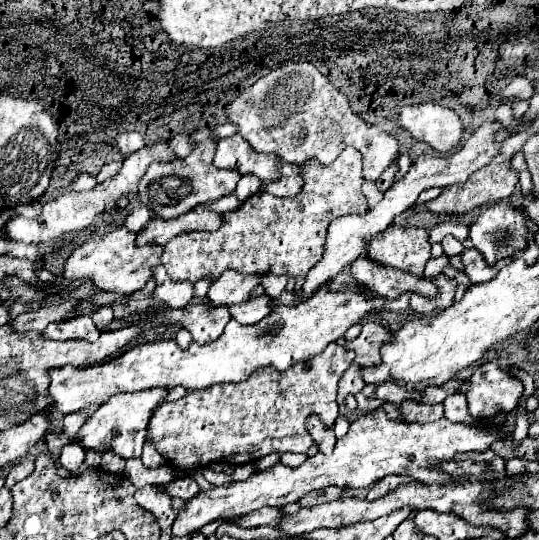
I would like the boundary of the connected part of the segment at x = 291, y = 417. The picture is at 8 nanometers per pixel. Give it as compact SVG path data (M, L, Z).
M330 343L320 355L314 355L304 363L296 363L294 367L278 373L276 369L262 369L262 373L252 373L242 383L216 383L206 389L189 389L186 395L174 402L167 402L158 407L148 425L148 437L154 441L160 455L172 461L176 471L196 471L204 469L210 463L230 463L230 465L244 465L256 463L258 459L270 455L272 451L278 453L306 453L312 445L312 437L308 435L304 421L308 415L318 415L328 427L334 425L338 417L338 381L344 371L352 365L354 353L344 349L338 343Z

